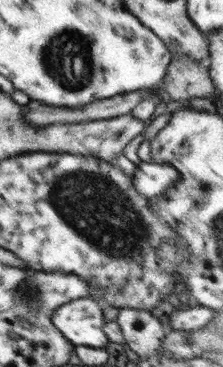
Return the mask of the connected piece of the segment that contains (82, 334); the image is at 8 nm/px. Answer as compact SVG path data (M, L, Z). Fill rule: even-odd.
M76 298L52 314L55 328L75 346L103 348L107 342L102 308L95 298Z

